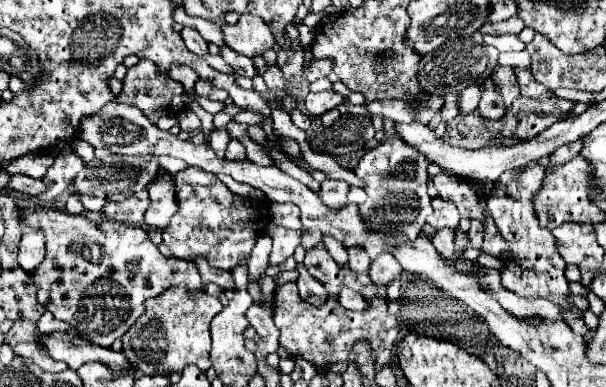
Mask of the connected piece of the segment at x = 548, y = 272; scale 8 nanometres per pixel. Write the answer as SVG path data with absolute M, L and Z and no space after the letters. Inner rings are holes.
M539 163L525 165L521 177L517 177L505 187L495 189L489 195L487 209L501 237L509 245L511 257L499 255L499 261L503 263L503 267L499 269L503 287L523 297L545 297L555 303L563 303L563 295L569 291L569 281L565 277L565 261L555 247L553 233L549 229L539 227L539 221L535 217L535 207L533 207L533 197L541 189L543 177L545 177L545 169Z

